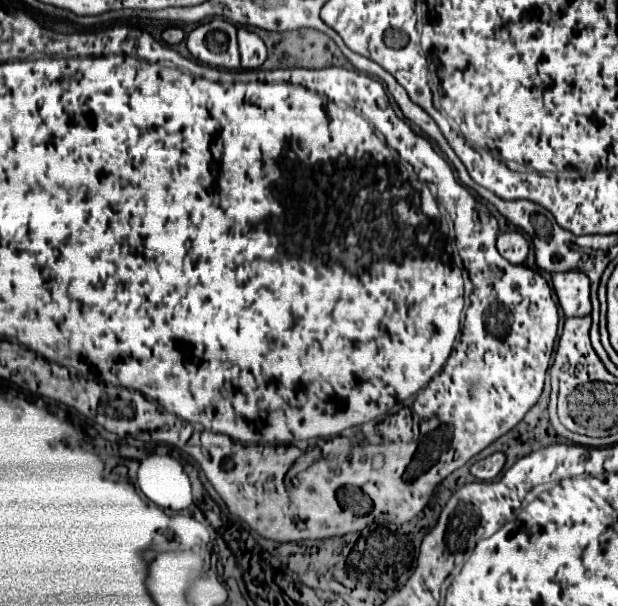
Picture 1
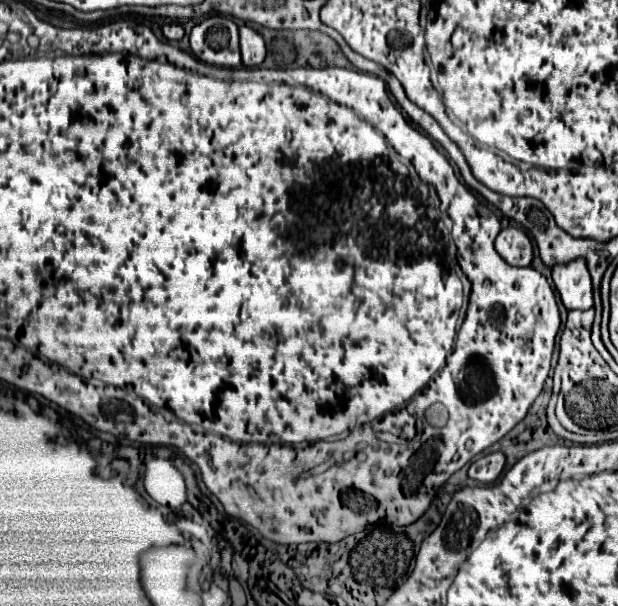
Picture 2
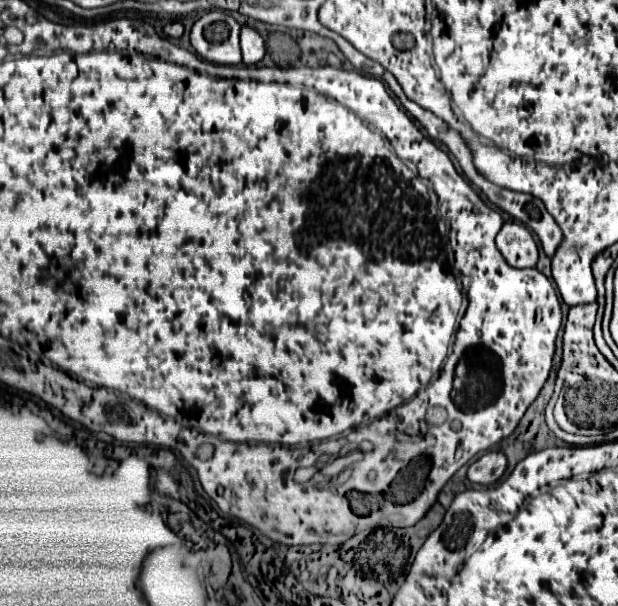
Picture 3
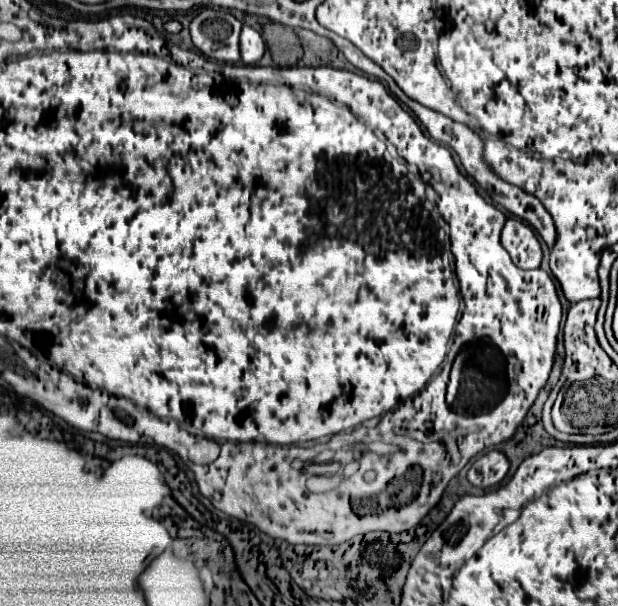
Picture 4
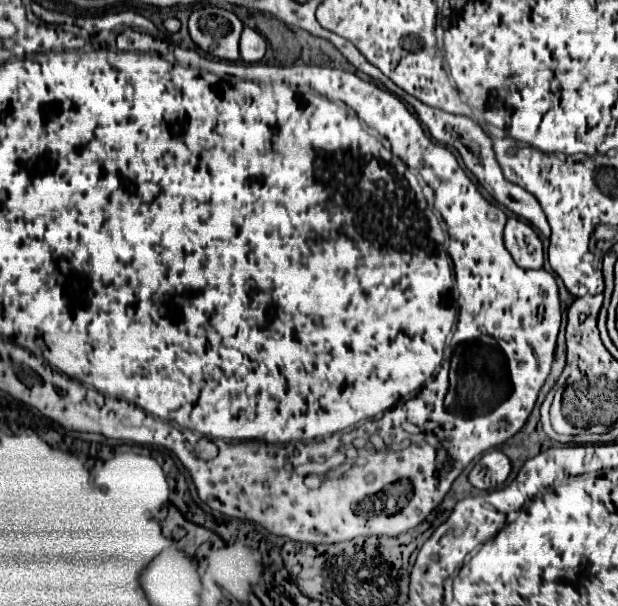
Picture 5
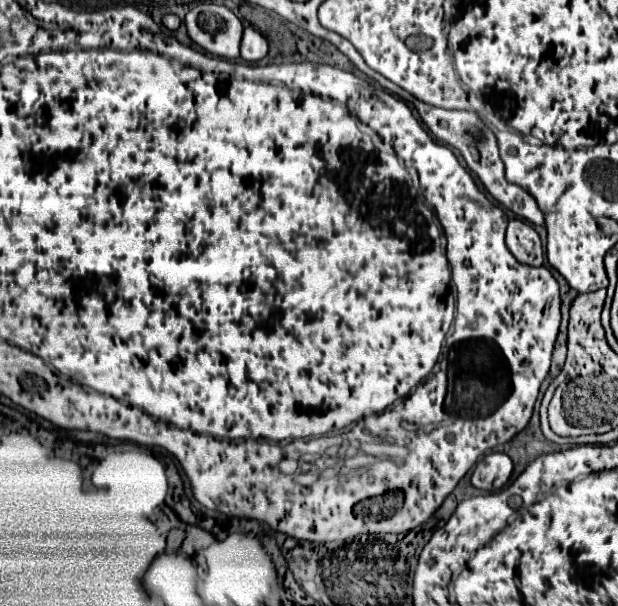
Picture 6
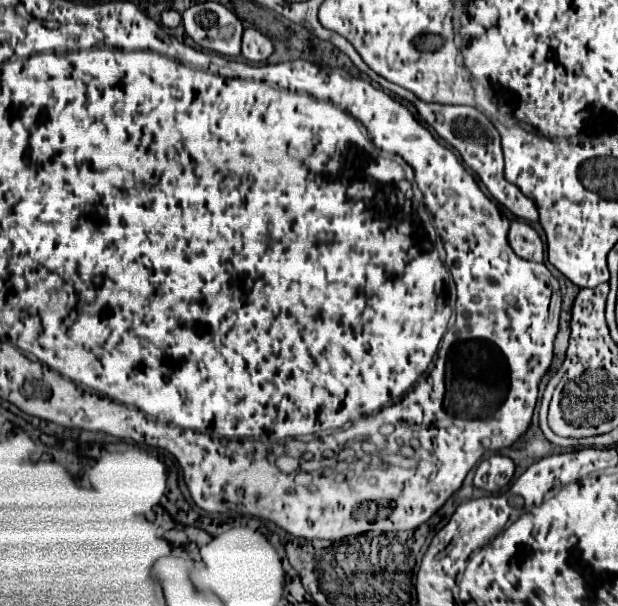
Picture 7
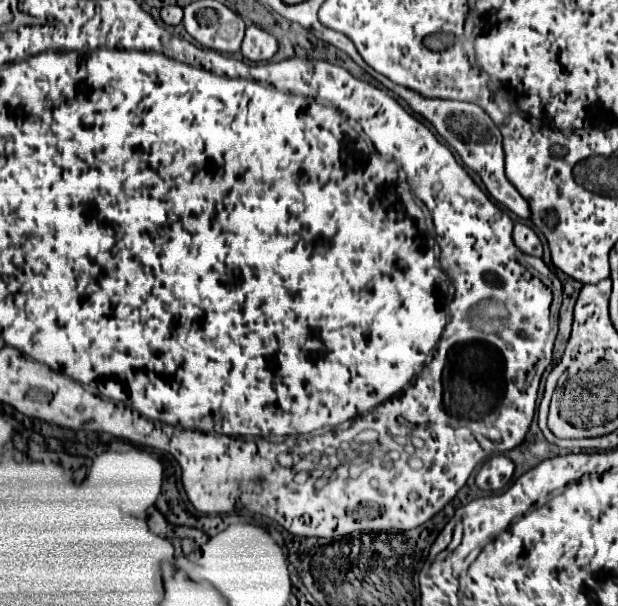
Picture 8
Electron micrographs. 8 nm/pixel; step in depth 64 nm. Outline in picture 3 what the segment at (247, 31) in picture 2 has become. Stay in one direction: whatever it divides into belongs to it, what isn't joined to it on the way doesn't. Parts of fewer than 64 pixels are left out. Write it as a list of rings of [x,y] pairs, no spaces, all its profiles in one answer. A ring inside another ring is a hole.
[[[242,26],[242,32],[240,32],[240,48],[242,60],[244,60],[246,66],[258,64],[264,58],[264,52],[266,52],[264,38],[256,30],[252,30],[248,26]]]

